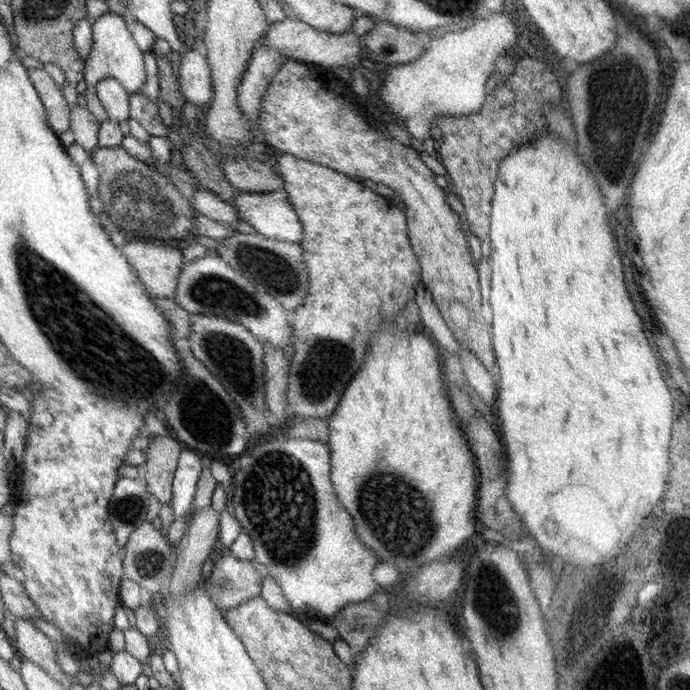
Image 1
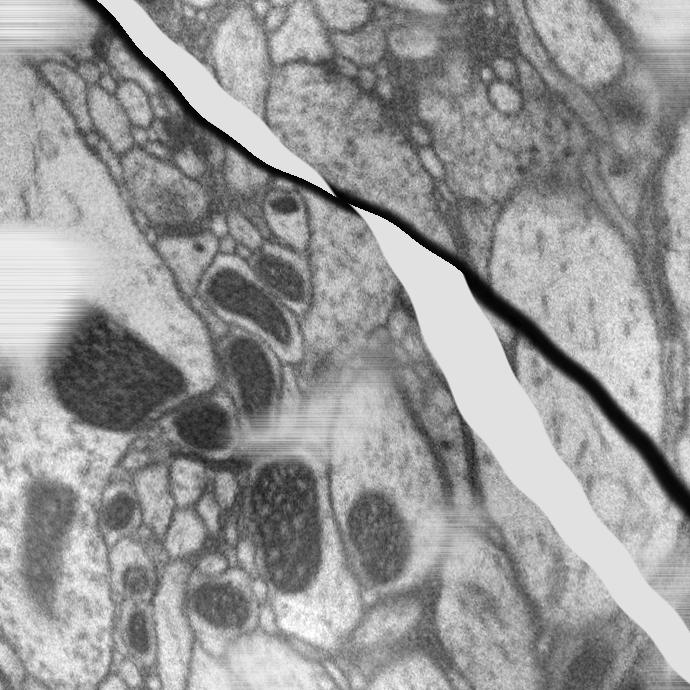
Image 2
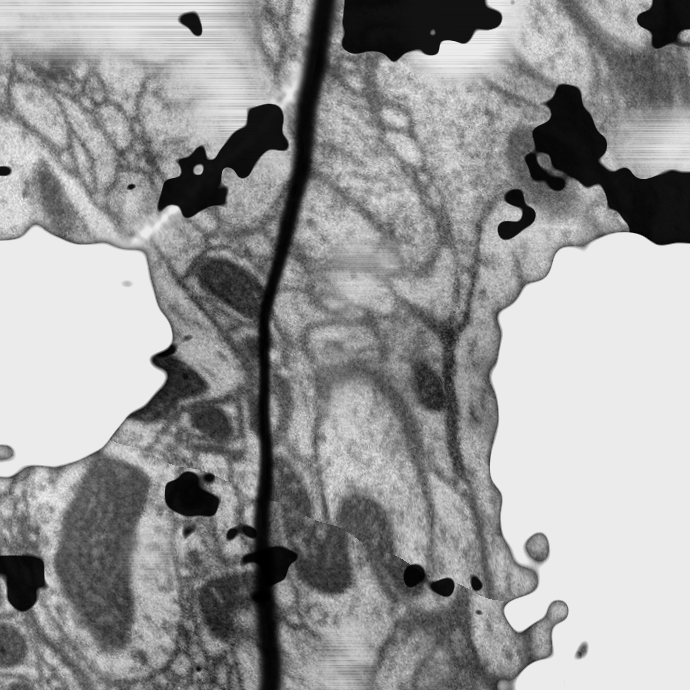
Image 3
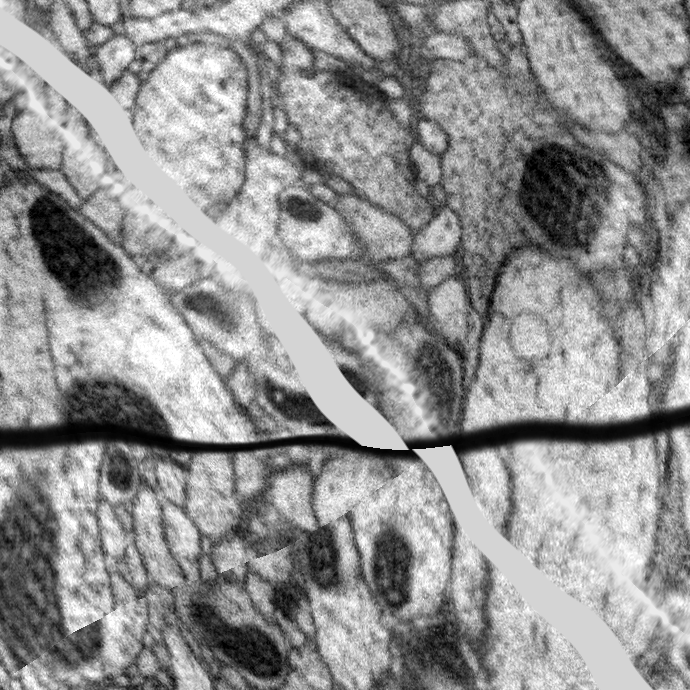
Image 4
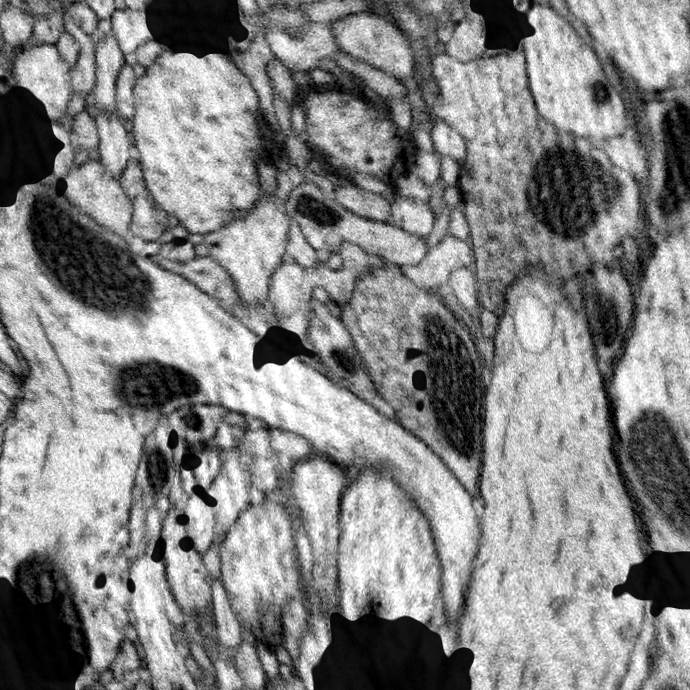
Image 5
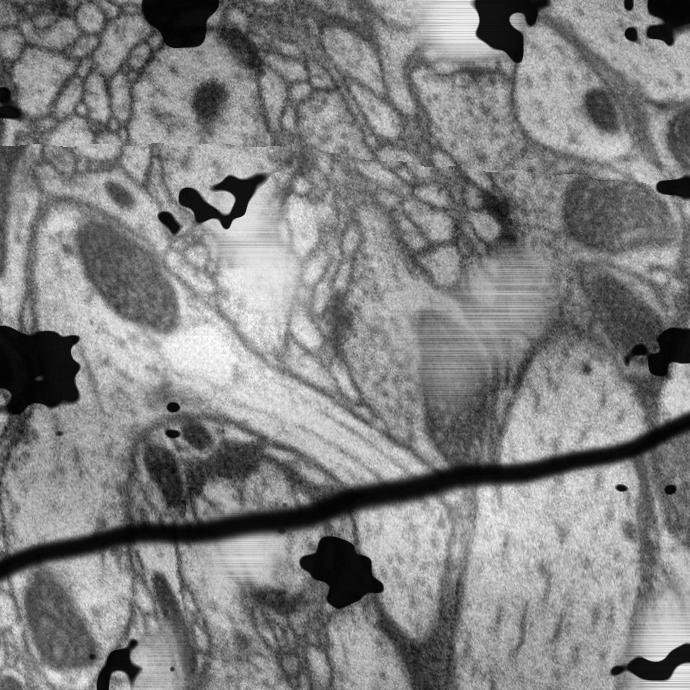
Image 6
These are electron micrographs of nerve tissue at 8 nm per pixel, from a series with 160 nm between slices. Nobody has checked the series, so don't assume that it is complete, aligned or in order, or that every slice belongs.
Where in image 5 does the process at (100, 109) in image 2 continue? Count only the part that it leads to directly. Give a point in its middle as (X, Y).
(90, 185)

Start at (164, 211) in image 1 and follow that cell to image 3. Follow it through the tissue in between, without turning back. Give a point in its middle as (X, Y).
(131, 199)

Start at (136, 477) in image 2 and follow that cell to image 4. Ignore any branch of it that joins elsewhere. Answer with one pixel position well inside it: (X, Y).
(163, 569)

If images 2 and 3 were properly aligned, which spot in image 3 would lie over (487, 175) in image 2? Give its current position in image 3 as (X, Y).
(461, 157)

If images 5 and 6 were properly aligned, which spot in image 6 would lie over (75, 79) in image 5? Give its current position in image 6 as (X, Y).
(69, 87)

